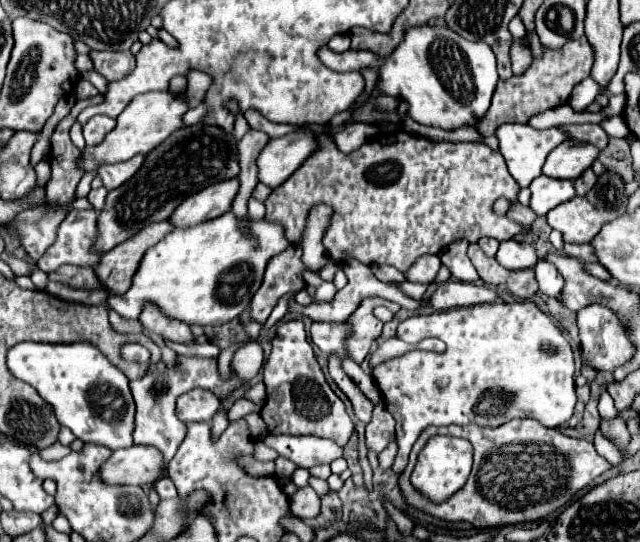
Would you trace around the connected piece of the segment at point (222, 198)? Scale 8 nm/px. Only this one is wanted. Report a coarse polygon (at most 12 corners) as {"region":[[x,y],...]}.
{"region":[[238,177],[214,183],[178,205],[174,227],[192,227],[230,211]]}

